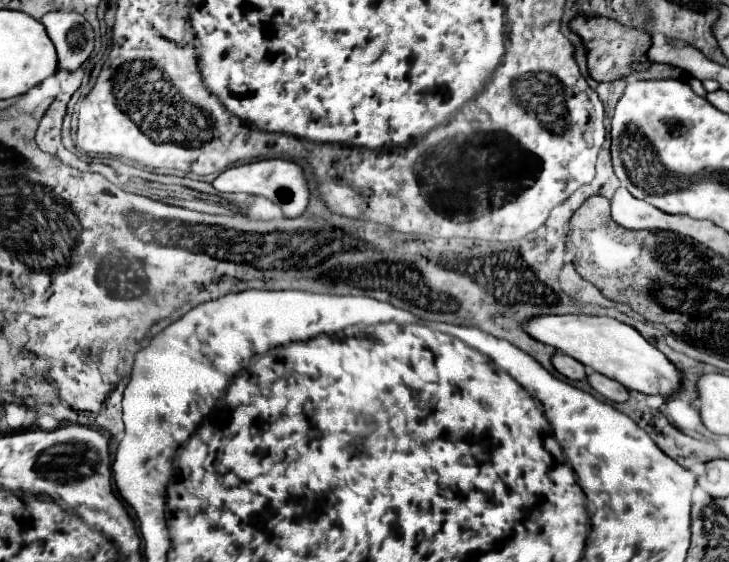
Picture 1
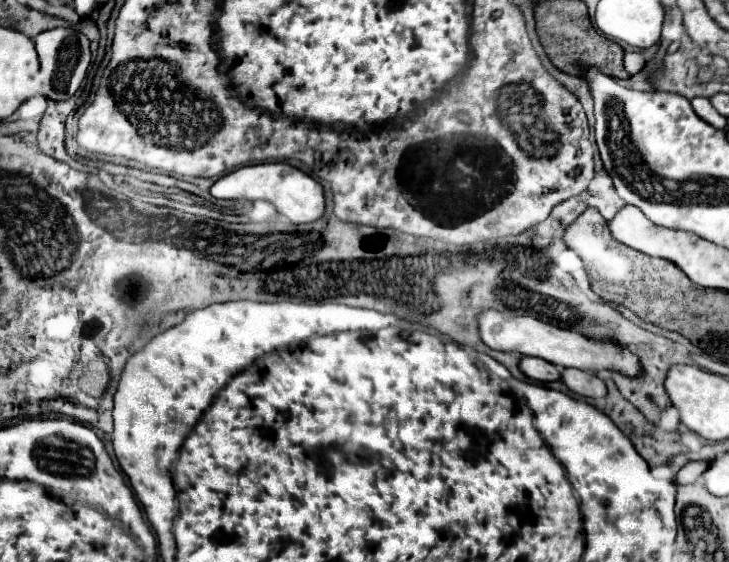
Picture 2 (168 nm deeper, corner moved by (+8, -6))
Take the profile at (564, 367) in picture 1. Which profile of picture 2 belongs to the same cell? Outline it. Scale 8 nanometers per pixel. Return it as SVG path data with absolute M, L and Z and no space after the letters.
M523 356L521 358L519 370L527 378L537 380L537 382L553 382L553 380L559 380L561 378L561 372L553 364L545 362L541 358L531 358L531 356Z

